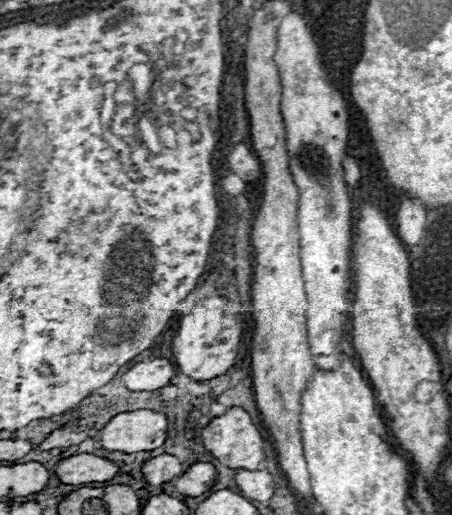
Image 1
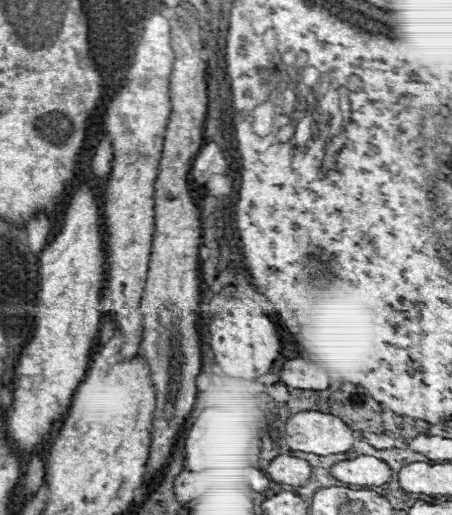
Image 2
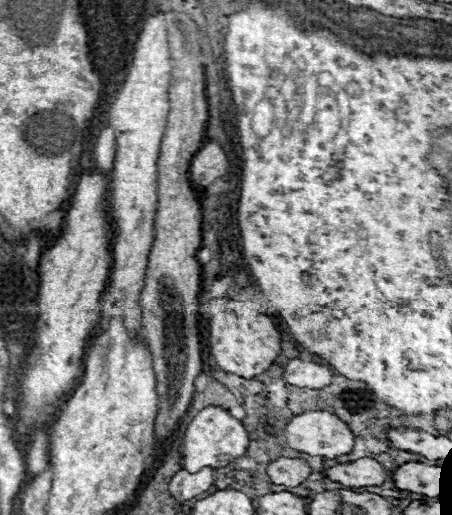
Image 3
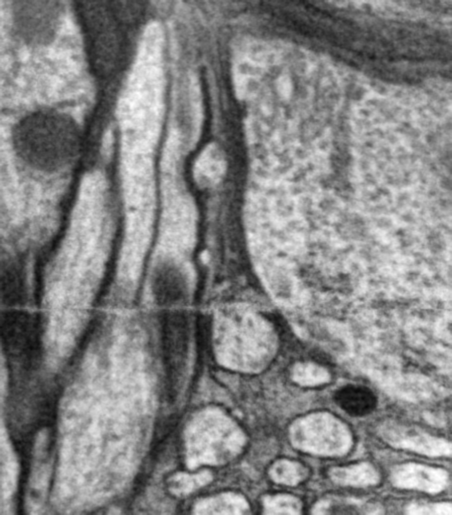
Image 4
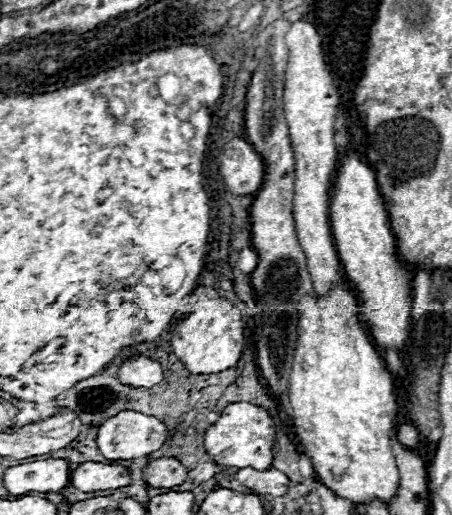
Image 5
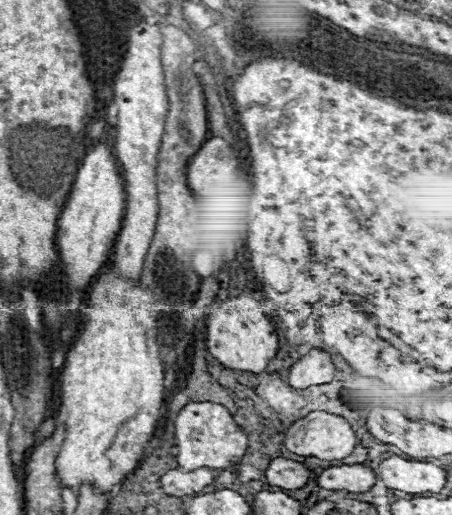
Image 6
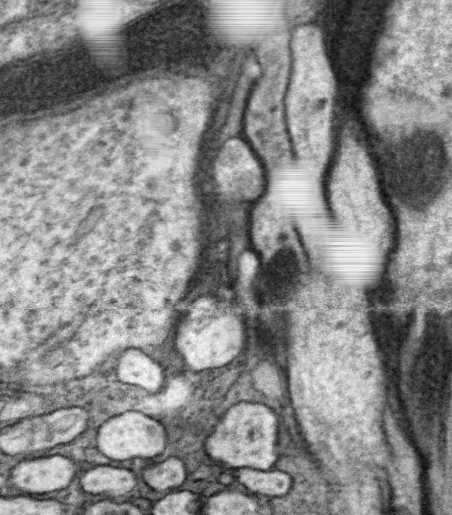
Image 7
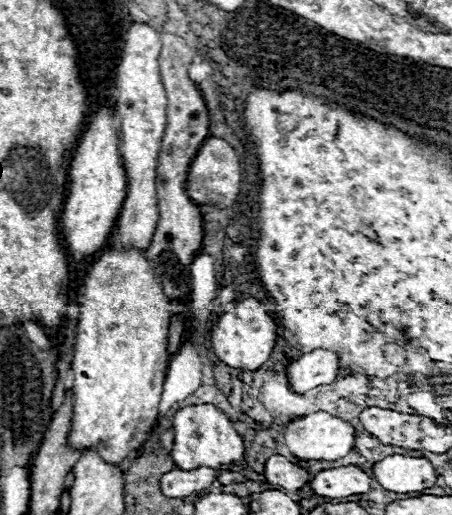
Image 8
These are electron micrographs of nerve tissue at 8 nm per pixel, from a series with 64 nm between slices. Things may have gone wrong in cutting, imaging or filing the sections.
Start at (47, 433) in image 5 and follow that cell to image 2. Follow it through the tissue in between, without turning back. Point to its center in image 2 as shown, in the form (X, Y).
(439, 450)

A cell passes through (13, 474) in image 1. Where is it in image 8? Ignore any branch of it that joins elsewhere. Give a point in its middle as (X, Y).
(397, 474)

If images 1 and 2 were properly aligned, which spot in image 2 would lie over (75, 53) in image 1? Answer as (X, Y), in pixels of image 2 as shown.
(376, 53)

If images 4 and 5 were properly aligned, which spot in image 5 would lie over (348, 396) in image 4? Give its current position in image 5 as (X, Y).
(103, 396)

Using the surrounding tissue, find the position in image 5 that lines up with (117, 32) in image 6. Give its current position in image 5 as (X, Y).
(334, 32)

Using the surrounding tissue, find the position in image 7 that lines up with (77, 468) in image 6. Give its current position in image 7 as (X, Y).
(374, 468)

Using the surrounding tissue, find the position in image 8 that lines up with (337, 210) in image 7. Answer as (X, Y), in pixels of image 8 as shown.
(114, 210)

